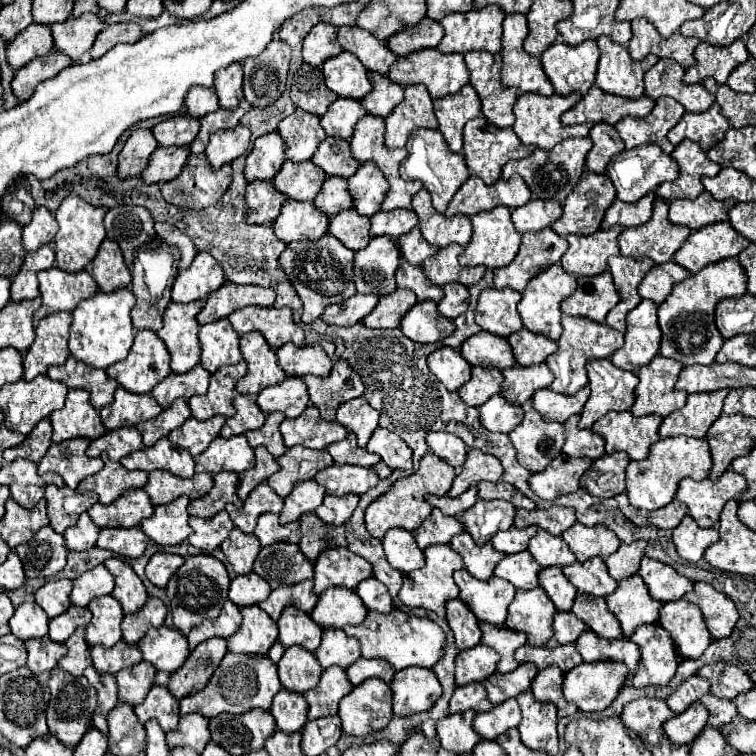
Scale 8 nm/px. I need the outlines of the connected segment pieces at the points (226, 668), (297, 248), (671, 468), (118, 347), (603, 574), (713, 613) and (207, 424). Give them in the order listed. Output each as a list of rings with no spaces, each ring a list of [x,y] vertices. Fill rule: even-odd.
[[[226,653],[222,659],[222,665],[216,669],[214,677],[208,681],[206,689],[202,693],[184,697],[180,701],[180,715],[186,713],[200,713],[204,717],[216,717],[222,711],[228,713],[242,713],[250,709],[270,709],[274,695],[282,689],[280,679],[278,679],[278,669],[276,665],[264,657],[264,655],[236,655],[236,653]]]
[[[326,235],[318,241],[294,241],[288,243],[280,257],[280,265],[294,285],[298,297],[304,303],[302,321],[312,323],[322,317],[324,309],[332,303],[342,303],[356,293],[354,287],[354,251],[346,249],[336,237]]]
[[[668,437],[660,439],[650,447],[650,453],[642,461],[630,461],[626,467],[626,495],[630,503],[644,511],[654,511],[668,505],[676,491],[678,483],[684,477],[692,479],[706,479],[712,467],[710,447],[706,439],[692,439],[692,437]]]
[[[128,287],[116,289],[114,293],[98,291],[96,295],[80,301],[78,307],[72,311],[74,321],[70,325],[70,339],[68,339],[72,357],[98,369],[100,367],[106,369],[112,363],[122,361],[128,355],[134,339],[134,327],[130,319],[130,309],[134,307],[134,301],[136,297]]]
[[[600,557],[588,559],[584,563],[576,561],[564,567],[564,575],[578,591],[598,595],[598,597],[606,597],[618,587],[618,583],[608,575],[606,563]]]
[[[694,583],[694,589],[688,591],[684,599],[700,607],[712,639],[724,639],[732,633],[738,621],[738,611],[726,593],[716,591],[708,583]]]
[[[216,415],[206,421],[198,421],[194,417],[188,417],[184,421],[184,425],[180,425],[178,429],[174,429],[168,435],[168,439],[172,441],[172,445],[188,449],[192,455],[198,455],[198,453],[206,451],[206,447],[218,437],[224,421],[226,421],[224,415]]]

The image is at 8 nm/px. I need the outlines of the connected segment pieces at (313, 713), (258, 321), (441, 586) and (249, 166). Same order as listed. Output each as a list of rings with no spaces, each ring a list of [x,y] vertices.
[[[330,667],[322,673],[320,683],[306,691],[304,697],[308,701],[308,719],[318,719],[318,717],[328,717],[338,713],[338,703],[344,695],[352,691],[352,685],[346,677],[346,671],[340,667]]]
[[[250,305],[234,311],[228,319],[234,331],[240,335],[250,331],[260,331],[274,351],[284,343],[294,343],[294,345],[304,343],[304,331],[292,321],[292,309],[288,307],[276,309],[276,307]]]
[[[430,545],[424,551],[424,555],[426,555],[424,567],[404,575],[404,585],[402,585],[400,593],[398,593],[398,597],[408,607],[422,607],[422,609],[434,611],[438,617],[444,617],[446,601],[458,597],[458,585],[454,583],[452,573],[462,569],[464,563],[462,563],[462,557],[456,551],[452,551],[448,545]]]
[[[274,131],[254,141],[254,149],[246,157],[244,175],[248,181],[272,181],[286,161],[286,143]]]

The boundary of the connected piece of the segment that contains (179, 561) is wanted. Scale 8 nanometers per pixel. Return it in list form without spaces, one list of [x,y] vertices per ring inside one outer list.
[[[154,553],[146,565],[146,577],[156,585],[156,587],[166,587],[168,577],[176,573],[178,567],[184,565],[184,557],[172,555],[172,553]]]

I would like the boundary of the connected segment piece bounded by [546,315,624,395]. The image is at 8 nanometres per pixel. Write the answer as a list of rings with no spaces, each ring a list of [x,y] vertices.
[[[562,317],[562,327],[564,333],[558,339],[558,351],[546,359],[550,371],[554,373],[554,381],[550,385],[552,391],[564,393],[564,395],[574,395],[578,389],[582,389],[588,383],[586,377],[586,363],[590,359],[602,359],[602,357],[612,357],[614,351],[618,351],[624,345],[624,335],[606,323],[594,323],[584,317]]]

